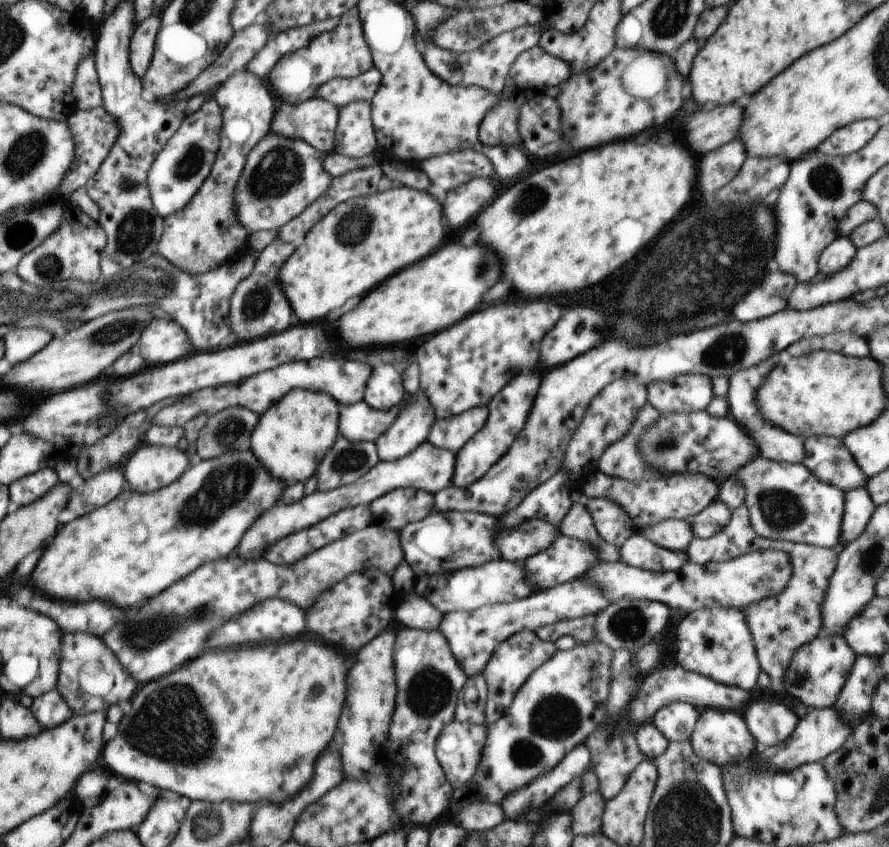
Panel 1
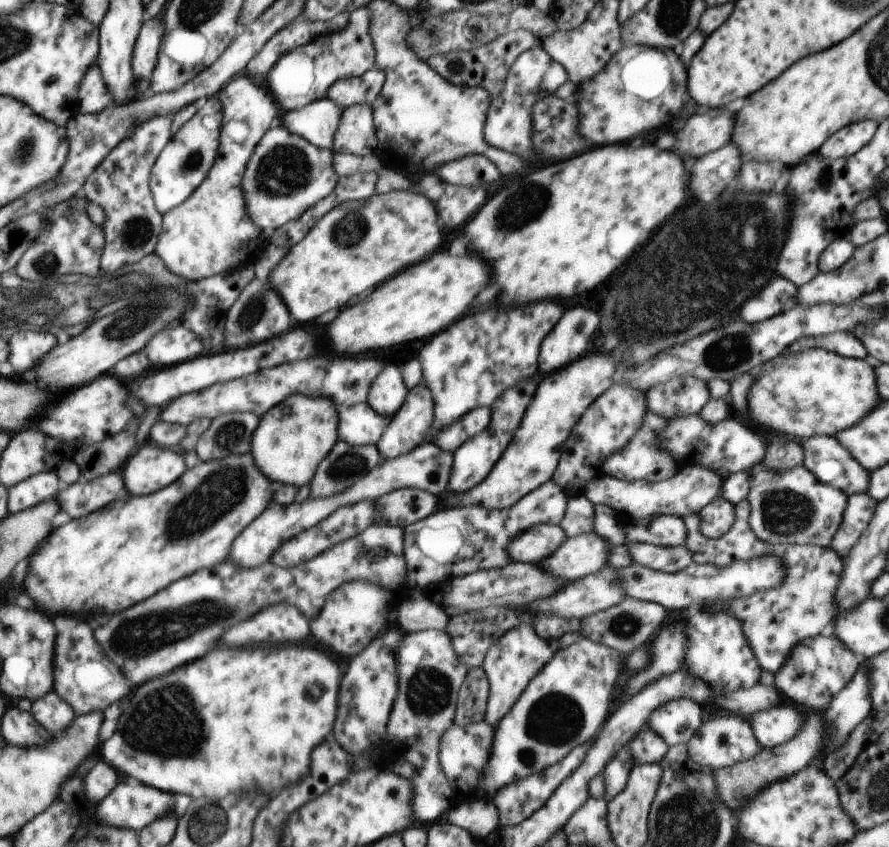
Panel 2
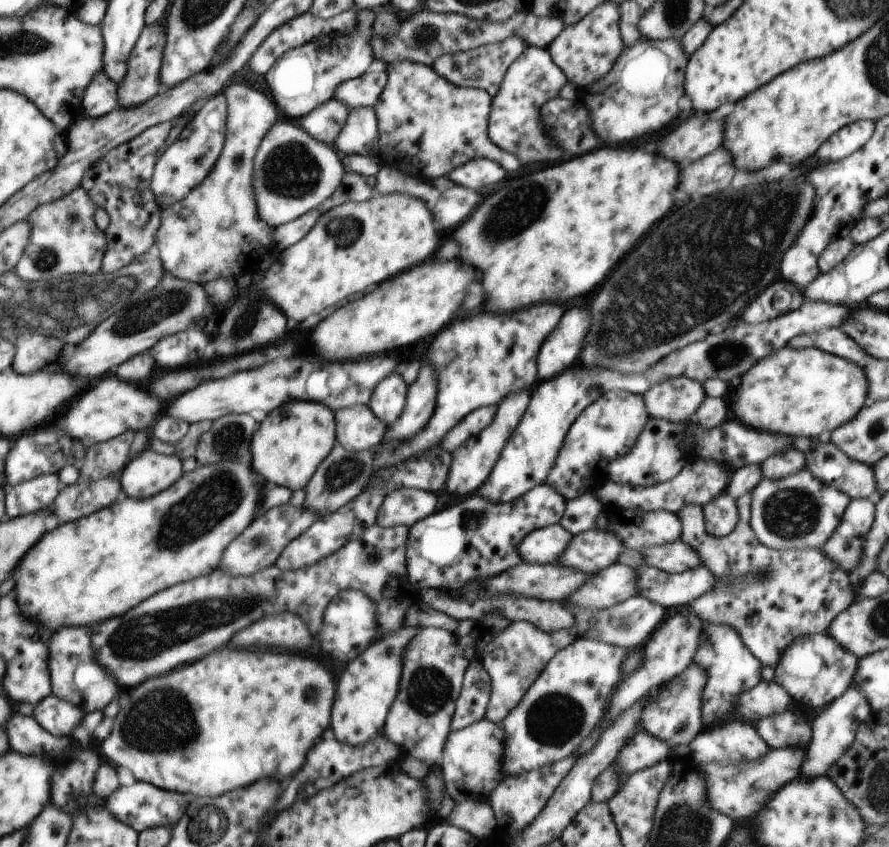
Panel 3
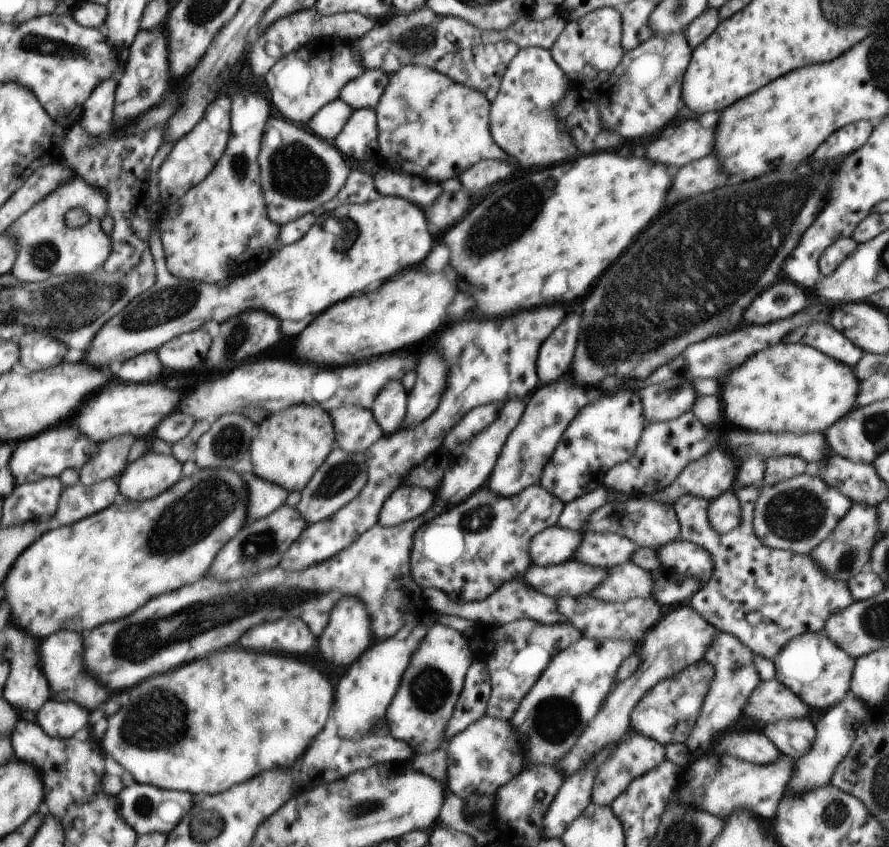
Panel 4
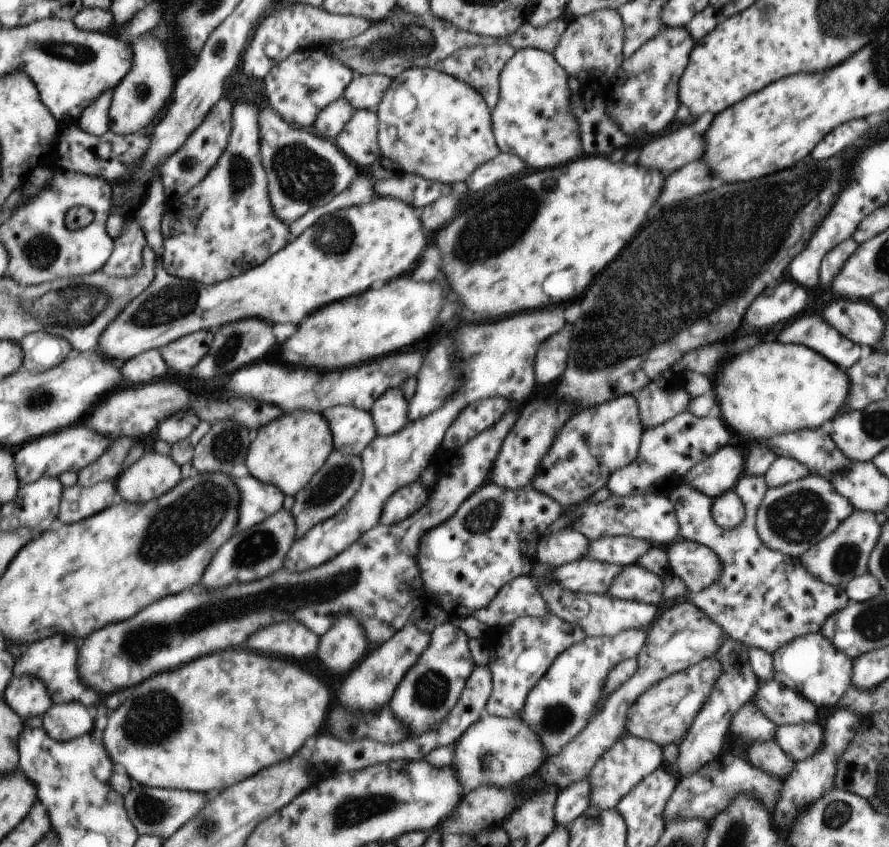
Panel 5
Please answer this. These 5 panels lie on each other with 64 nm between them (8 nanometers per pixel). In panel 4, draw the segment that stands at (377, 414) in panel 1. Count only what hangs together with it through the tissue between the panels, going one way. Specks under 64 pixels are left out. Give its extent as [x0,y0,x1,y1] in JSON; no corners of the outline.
[329,405,384,453]

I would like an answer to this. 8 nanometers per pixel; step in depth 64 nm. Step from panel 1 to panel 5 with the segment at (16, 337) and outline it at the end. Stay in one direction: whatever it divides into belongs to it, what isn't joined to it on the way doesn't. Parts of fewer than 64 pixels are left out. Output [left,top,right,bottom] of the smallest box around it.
[19,331,73,374]

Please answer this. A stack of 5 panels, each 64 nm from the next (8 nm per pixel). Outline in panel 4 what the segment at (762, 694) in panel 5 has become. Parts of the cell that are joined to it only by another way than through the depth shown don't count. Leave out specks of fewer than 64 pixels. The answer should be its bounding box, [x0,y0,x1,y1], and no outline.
[743,678,811,724]

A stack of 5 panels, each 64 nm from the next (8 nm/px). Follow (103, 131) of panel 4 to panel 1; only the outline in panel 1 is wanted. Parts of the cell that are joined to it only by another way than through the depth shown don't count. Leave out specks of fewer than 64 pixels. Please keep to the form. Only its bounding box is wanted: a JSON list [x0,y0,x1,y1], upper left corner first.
[73,57,103,110]

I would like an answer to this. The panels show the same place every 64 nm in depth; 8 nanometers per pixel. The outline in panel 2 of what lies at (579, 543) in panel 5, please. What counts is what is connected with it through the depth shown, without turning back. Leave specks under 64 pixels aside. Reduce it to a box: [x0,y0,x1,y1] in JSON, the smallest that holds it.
[508,524,566,565]

